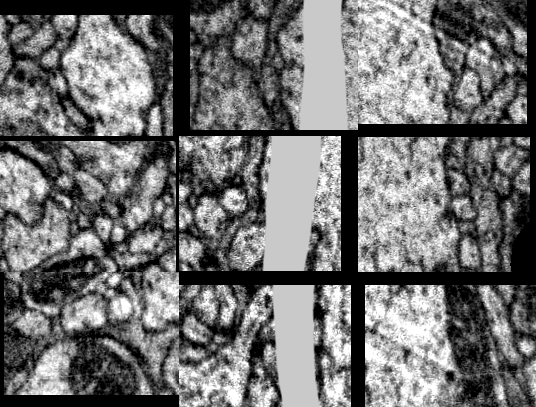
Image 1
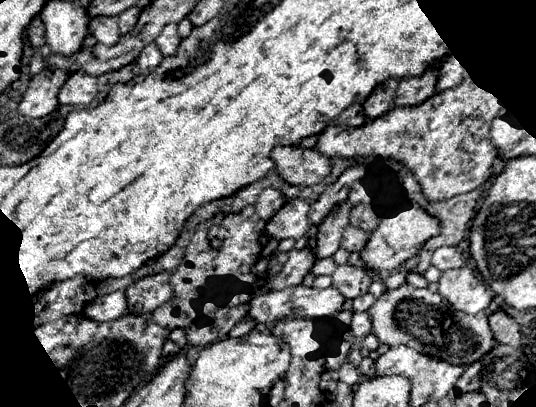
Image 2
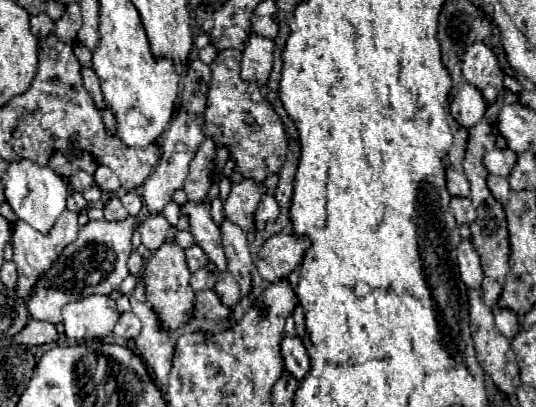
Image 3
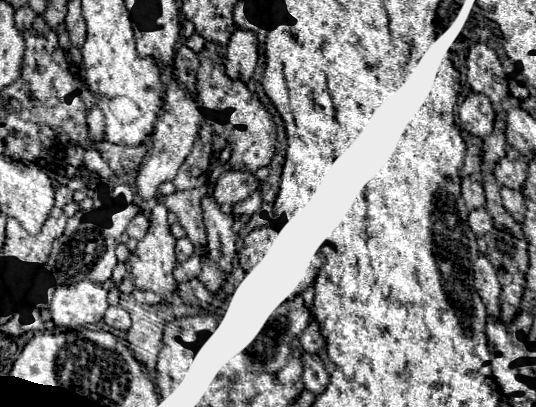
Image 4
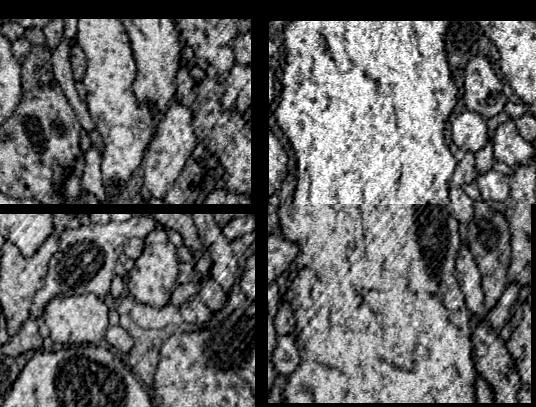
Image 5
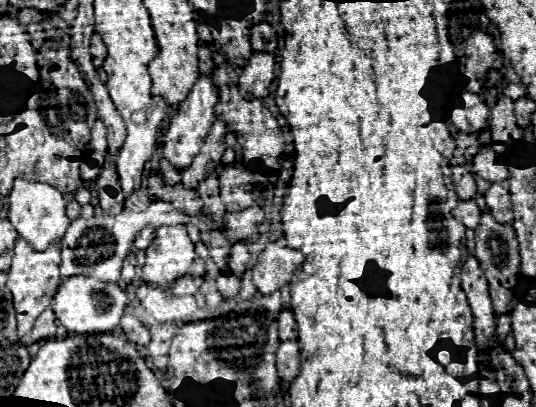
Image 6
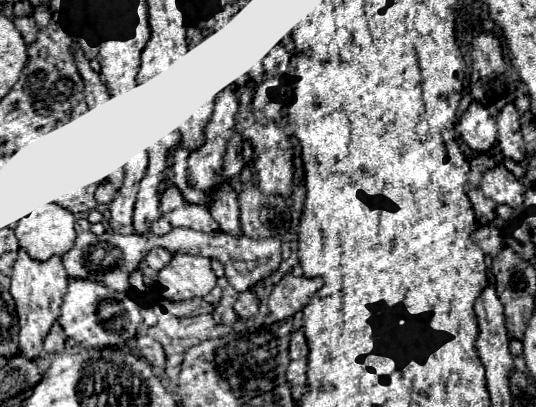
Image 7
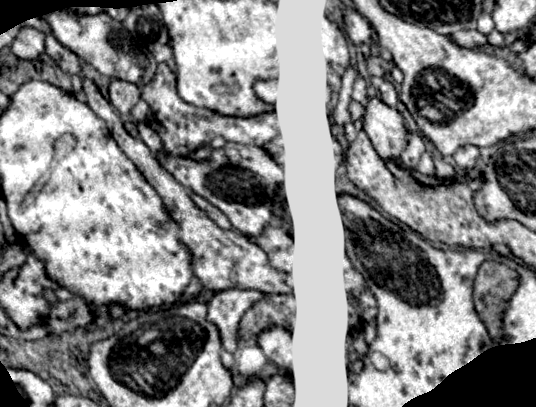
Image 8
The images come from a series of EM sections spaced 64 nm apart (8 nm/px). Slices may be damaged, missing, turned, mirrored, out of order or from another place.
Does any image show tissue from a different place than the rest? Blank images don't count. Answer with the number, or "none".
8

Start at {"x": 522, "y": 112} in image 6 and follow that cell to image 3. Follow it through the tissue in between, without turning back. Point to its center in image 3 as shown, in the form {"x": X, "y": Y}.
{"x": 534, "y": 101}

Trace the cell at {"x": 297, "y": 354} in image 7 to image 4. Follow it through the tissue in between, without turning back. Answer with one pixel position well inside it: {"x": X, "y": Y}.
{"x": 312, "y": 340}

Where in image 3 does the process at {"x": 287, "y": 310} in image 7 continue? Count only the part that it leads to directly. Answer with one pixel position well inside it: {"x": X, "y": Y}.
{"x": 280, "y": 255}

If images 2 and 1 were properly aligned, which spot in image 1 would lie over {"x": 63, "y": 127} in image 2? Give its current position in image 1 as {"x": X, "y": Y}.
{"x": 447, "y": 61}

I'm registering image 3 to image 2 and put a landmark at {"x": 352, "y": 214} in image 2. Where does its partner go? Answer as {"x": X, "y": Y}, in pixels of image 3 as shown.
{"x": 214, "y": 269}

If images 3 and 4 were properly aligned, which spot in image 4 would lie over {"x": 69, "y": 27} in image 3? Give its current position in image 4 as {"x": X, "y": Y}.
{"x": 54, "y": 17}

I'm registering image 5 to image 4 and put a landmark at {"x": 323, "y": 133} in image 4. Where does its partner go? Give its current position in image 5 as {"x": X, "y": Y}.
{"x": 337, "y": 164}

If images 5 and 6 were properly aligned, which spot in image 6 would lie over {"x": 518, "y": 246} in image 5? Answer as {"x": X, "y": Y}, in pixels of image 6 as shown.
{"x": 524, "y": 251}

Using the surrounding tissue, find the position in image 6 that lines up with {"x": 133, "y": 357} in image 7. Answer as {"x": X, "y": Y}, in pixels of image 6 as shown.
{"x": 121, "y": 340}

